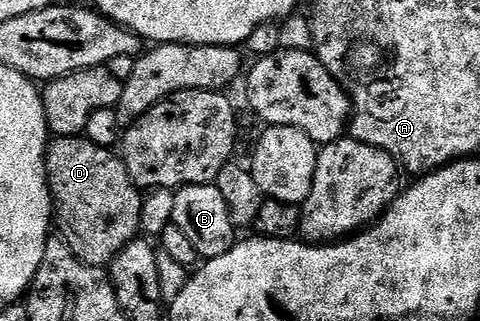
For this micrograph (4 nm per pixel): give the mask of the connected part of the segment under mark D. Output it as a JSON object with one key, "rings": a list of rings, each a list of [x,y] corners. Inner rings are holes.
{"rings":[[[83,135],[56,137],[48,147],[46,171],[48,190],[52,193],[54,202],[54,221],[72,248],[72,254],[87,265],[111,266],[113,259],[142,233],[140,224],[145,194],[132,181],[123,156],[112,149],[98,147]]]}

